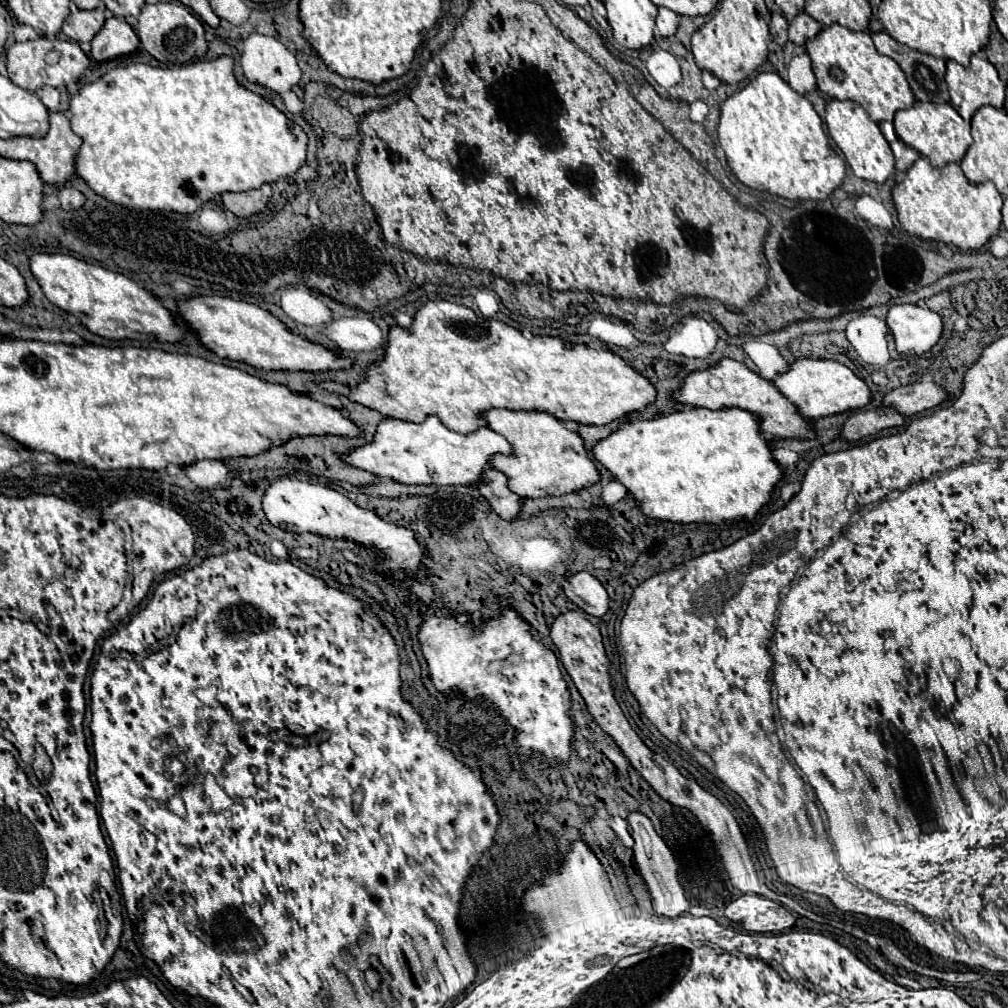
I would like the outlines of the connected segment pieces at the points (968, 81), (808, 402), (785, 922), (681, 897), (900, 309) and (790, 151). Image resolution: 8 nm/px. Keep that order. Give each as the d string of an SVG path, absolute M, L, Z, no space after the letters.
M977 55L971 57L969 67L947 61L945 81L951 95L951 105L965 121L969 121L983 105L1001 109L1005 103L1005 87L997 75L997 69L987 59L979 59Z
M799 359L791 365L787 373L779 375L773 383L807 419L819 419L819 417L863 409L865 405L871 403L873 397L871 389L861 377L857 377L843 363L831 359Z
M741 895L727 905L725 917L741 923L749 933L781 933L795 923L791 911L759 895Z
M629 813L629 825L631 825L631 835L635 839L635 861L637 867L651 891L653 897L653 909L657 915L665 917L679 917L689 909L689 901L685 899L685 893L677 881L677 863L665 841L655 833L651 821L643 813Z
M893 305L887 313L887 325L895 337L897 351L903 355L923 355L943 335L941 315L919 305Z
M779 73L757 75L721 105L719 145L741 183L785 199L823 201L845 179L845 161L831 147L821 117Z

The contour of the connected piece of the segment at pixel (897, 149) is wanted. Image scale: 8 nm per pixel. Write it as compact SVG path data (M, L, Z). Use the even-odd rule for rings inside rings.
M903 141L891 143L891 149L893 149L893 153L895 153L895 167L897 167L899 171L907 171L907 169L921 157L915 149L911 149L909 145L905 145Z

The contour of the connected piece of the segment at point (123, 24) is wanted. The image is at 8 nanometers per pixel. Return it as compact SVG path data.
M111 17L91 41L91 57L95 61L109 61L129 55L139 47L139 37L123 17Z

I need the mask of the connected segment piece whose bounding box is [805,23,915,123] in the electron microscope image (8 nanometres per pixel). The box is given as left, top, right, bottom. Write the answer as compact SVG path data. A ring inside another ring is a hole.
M833 23L825 27L819 33L819 37L807 41L805 49L813 63L817 89L827 99L837 99L837 101L849 99L863 105L875 123L893 121L895 111L909 109L915 103L915 97L905 79L905 73L891 57L885 57L875 49L869 33L849 31L847 27ZM831 69L839 69L843 73L843 79L835 79L831 75Z

